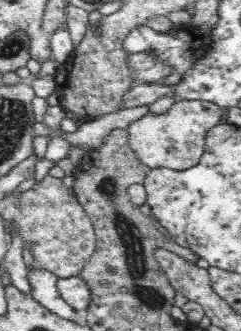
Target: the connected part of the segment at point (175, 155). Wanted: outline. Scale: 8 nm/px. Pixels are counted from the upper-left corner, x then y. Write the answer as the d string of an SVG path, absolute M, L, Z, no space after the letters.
M175 100L172 106L161 114L149 111L139 117L126 129L129 147L136 159L149 169L169 168L185 170L198 163L205 150L208 130L221 122L221 107L205 100Z

